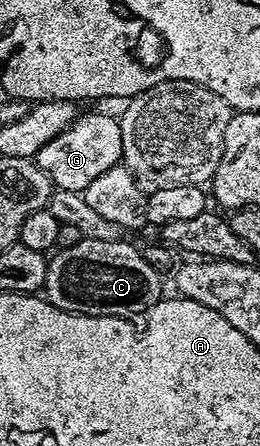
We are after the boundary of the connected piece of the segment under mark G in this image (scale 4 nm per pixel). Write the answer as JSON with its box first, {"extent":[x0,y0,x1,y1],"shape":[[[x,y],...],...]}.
{"extent":[36,113,123,193],"shape":[[[82,113],[74,120],[71,127],[64,129],[64,133],[60,133],[38,150],[36,162],[57,190],[81,193],[86,190],[88,185],[92,185],[92,181],[96,181],[96,177],[100,177],[100,173],[108,173],[108,169],[119,166],[123,155],[121,122],[115,116],[113,119],[110,115],[86,115],[86,113]]]}

